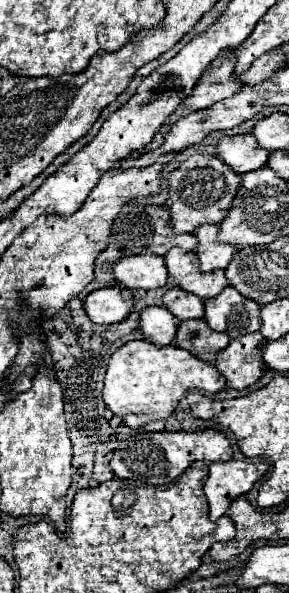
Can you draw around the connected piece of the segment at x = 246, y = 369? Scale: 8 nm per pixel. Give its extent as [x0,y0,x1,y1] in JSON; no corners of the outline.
[216,333,266,389]

